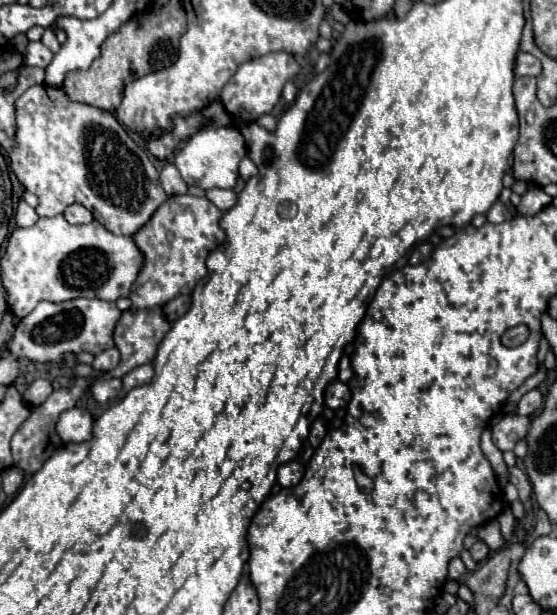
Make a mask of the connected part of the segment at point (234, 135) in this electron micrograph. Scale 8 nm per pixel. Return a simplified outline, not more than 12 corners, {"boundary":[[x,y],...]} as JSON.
{"boundary":[[236,127],[190,137],[174,165],[188,185],[232,189],[244,155]]}

